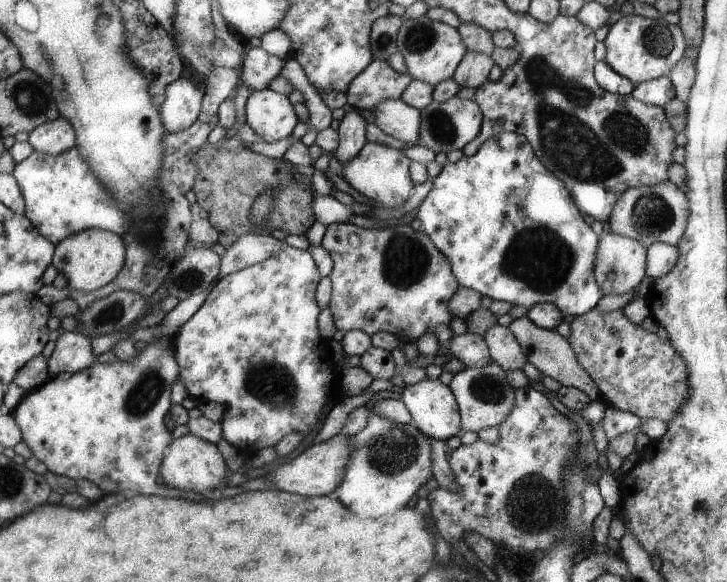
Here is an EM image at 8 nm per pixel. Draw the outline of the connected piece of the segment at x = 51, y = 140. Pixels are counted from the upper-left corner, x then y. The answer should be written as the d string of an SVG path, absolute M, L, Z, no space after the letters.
M59 118L39 126L30 134L29 141L38 152L58 156L77 146L79 134L70 120Z

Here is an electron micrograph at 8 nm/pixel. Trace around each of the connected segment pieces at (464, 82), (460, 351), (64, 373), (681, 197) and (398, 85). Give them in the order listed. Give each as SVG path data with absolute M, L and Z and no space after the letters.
M467 51L466 56L463 58L462 64L455 70L454 82L460 88L475 88L479 89L480 86L486 84L488 74L494 66L494 61L488 54L482 52Z
M464 333L452 338L450 354L456 356L465 367L483 367L491 359L483 336L474 333Z
M76 331L66 332L56 342L51 356L51 376L67 377L84 372L96 364L94 344L88 336Z
M670 179L654 186L635 186L628 189L616 201L612 209L610 230L616 234L627 236L643 243L645 247L663 242L672 246L678 246L687 232L688 221L691 220L690 200L686 192L676 186Z
M374 60L354 80L347 92L347 103L353 108L372 110L382 100L398 100L414 78L398 73L386 60Z

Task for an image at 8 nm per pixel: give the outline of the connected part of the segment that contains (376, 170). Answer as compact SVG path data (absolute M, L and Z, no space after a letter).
M367 142L360 149L358 156L342 165L342 176L350 186L367 200L372 201L380 208L398 209L408 200L410 190L414 188L411 179L411 160L402 154L400 149L390 148L379 144Z

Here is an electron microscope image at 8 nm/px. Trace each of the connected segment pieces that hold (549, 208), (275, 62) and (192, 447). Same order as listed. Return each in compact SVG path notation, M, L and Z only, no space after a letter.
M502 133L488 140L474 156L464 155L457 162L446 162L420 204L416 218L432 242L450 259L460 286L492 300L504 300L528 309L539 303L552 303L565 316L577 317L594 309L605 295L595 277L596 232L584 222L566 183L540 162L524 136Z
M264 47L247 49L246 54L243 55L242 67L239 71L239 82L246 85L250 92L268 89L268 84L283 72L284 65L285 59L272 55Z
M192 433L176 438L168 449L168 456L164 458L160 469L164 483L176 490L192 492L192 494L204 494L214 488L219 490L226 488L222 482L226 478L226 464L216 445L216 443L212 444Z

